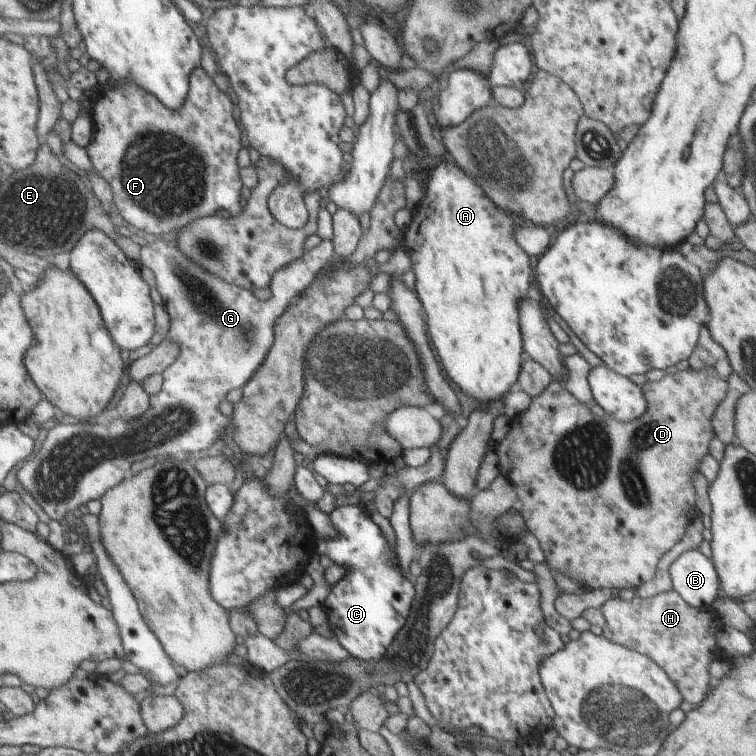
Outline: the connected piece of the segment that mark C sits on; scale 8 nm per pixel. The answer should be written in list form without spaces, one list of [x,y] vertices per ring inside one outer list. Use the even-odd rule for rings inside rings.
[[[354,505],[337,507],[328,517],[339,536],[329,541],[315,538],[313,550],[319,556],[328,556],[333,563],[347,566],[350,570],[331,587],[321,605],[326,623],[351,657],[362,661],[378,661],[386,657],[386,650],[393,644],[394,637],[409,620],[414,586],[412,581],[401,578],[393,570],[387,544],[383,536],[379,536],[379,528],[359,508]]]

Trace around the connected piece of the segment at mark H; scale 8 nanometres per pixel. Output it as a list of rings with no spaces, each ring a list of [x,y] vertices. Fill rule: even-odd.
[[[671,590],[649,598],[634,596],[631,600],[622,600],[618,596],[611,597],[600,610],[605,616],[602,635],[607,640],[647,655],[666,671],[681,692],[682,700],[694,708],[701,704],[709,690],[710,662],[715,652],[723,652],[715,644],[715,632],[723,627],[719,626],[713,609],[692,607]]]

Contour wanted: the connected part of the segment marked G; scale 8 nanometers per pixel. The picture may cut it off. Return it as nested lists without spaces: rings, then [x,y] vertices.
[[[160,239],[148,243],[141,248],[139,263],[154,273],[155,288],[169,315],[169,330],[165,337],[173,339],[180,351],[177,358],[162,372],[160,390],[150,396],[150,410],[142,417],[126,421],[108,414],[99,422],[69,420],[58,423],[46,434],[34,458],[29,458],[16,469],[16,479],[30,492],[30,496],[35,498],[49,518],[62,524],[67,514],[84,511],[87,502],[97,498],[101,500],[113,487],[131,476],[133,461],[155,456],[203,455],[203,448],[217,446],[219,430],[227,428],[227,418],[219,416],[217,412],[221,394],[231,388],[243,386],[253,376],[273,344],[273,326],[285,312],[286,303],[273,298],[257,300],[246,288],[223,282],[209,271],[198,267],[182,254],[175,241]]]

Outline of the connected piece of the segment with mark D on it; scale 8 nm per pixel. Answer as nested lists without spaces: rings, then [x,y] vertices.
[[[713,367],[706,370],[694,371],[685,369],[667,374],[657,381],[645,381],[642,384],[643,396],[647,400],[646,412],[633,421],[619,422],[613,417],[604,414],[596,416],[589,410],[586,404],[582,404],[566,389],[563,384],[551,379],[550,383],[537,395],[531,398],[527,410],[519,417],[509,421],[510,427],[500,441],[490,443],[490,448],[498,456],[497,470],[511,483],[518,496],[518,509],[523,517],[524,527],[537,540],[537,544],[543,552],[544,561],[549,568],[561,571],[563,574],[575,580],[585,582],[589,590],[633,590],[642,582],[647,582],[655,574],[659,558],[673,548],[673,544],[683,536],[687,522],[695,516],[693,510],[693,484],[691,476],[698,472],[698,466],[703,457],[709,453],[709,442],[713,440],[714,432],[711,426],[711,417],[715,407],[726,393],[727,383],[717,377]]]

